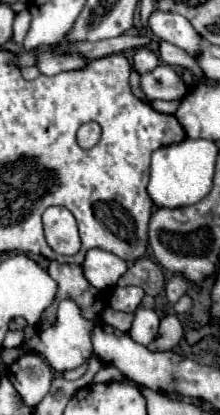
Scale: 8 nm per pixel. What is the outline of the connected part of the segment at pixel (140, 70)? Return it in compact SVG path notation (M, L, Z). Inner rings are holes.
M138 49L134 53L134 59L132 59L132 69L138 73L138 75L144 75L144 73L150 73L154 67L158 65L158 55L152 51L152 49Z

